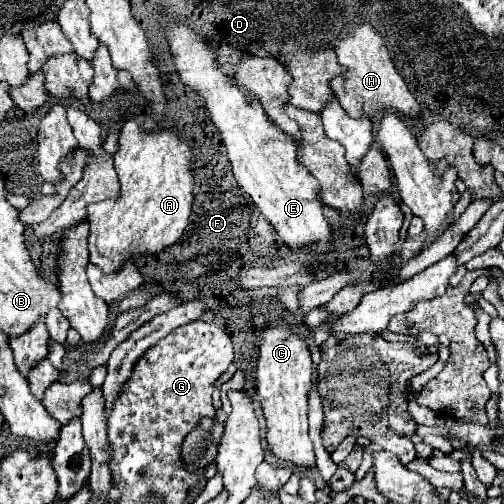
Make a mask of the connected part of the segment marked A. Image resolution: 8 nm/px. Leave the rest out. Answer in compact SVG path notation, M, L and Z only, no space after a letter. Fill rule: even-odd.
M130 119L120 129L118 145L120 145L118 151L114 153L114 167L120 181L120 195L116 199L90 205L88 215L84 219L90 225L90 237L88 237L90 261L106 275L120 271L126 263L132 263L134 257L138 255L144 253L156 255L162 249L176 243L188 225L188 217L194 201L194 193L192 193L194 175L190 171L194 165L192 149L188 147L186 141L178 139L174 131L144 131L142 127L138 127L134 119Z

